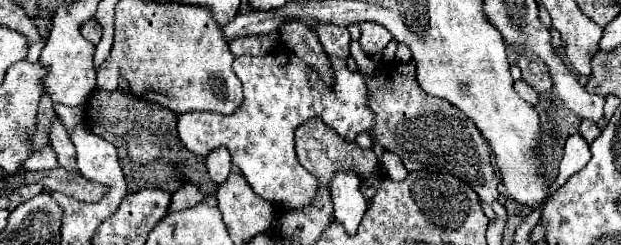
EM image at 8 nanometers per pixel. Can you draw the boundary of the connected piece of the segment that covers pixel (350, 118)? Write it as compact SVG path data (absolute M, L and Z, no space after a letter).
M322 25L314 27L318 41L322 43L326 55L332 61L334 85L326 87L322 77L300 59L286 57L292 54L282 44L285 51L272 51L271 56L253 57L243 55L234 59L233 70L242 81L244 100L230 115L220 113L182 113L178 117L178 137L194 155L206 157L216 147L226 147L232 155L232 163L246 177L248 185L262 199L278 205L282 209L304 209L312 203L312 197L320 189L316 175L306 171L294 151L294 131L300 123L320 117L328 127L332 127L344 141L354 141L358 133L366 131L374 123L374 113L366 111L366 79L360 73L352 73L346 67L350 51L350 33L346 27Z

